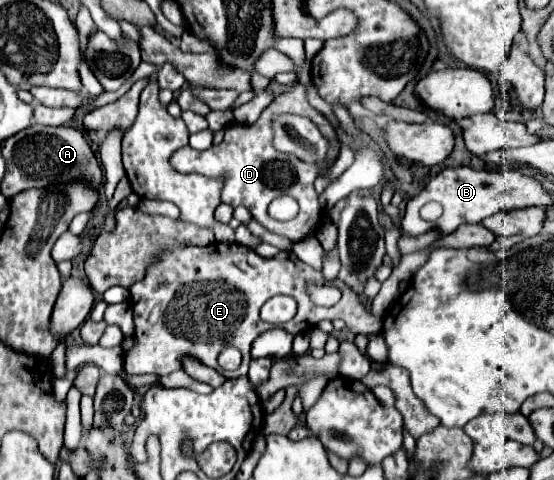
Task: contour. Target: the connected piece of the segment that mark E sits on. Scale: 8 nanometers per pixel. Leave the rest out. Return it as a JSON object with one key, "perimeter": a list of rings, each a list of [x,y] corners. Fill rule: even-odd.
{"perimeter":[[[210,243],[206,247],[180,247],[180,249],[174,249],[172,253],[164,255],[156,265],[152,265],[148,269],[148,275],[138,281],[136,285],[130,287],[130,303],[132,303],[132,311],[134,311],[134,347],[124,353],[124,369],[132,375],[146,375],[146,373],[154,373],[154,375],[166,375],[166,373],[172,373],[172,371],[178,371],[180,369],[180,363],[178,359],[182,355],[192,355],[196,359],[200,359],[204,365],[216,369],[218,373],[222,373],[224,377],[240,377],[240,375],[246,375],[248,373],[248,363],[250,363],[250,345],[252,341],[268,331],[272,325],[270,323],[264,323],[260,319],[260,307],[270,299],[274,297],[276,293],[282,293],[282,295],[290,295],[296,299],[298,303],[298,311],[296,315],[292,317],[290,323],[284,323],[282,329],[286,329],[288,333],[292,335],[298,335],[298,333],[304,333],[312,327],[316,327],[322,319],[342,319],[346,323],[346,327],[352,331],[352,333],[380,333],[382,329],[382,317],[374,317],[362,299],[356,299],[356,295],[352,295],[352,291],[348,291],[348,287],[344,287],[344,283],[340,283],[340,279],[334,279],[330,281],[332,285],[340,287],[342,291],[342,299],[332,305],[332,307],[318,307],[310,301],[308,293],[306,293],[306,281],[308,277],[312,279],[312,283],[326,283],[324,275],[320,269],[314,269],[310,265],[306,265],[304,261],[298,259],[298,255],[294,251],[280,251],[278,255],[266,259],[266,257],[260,257],[258,253],[254,253],[250,247],[246,245],[240,245],[240,243]],[[230,345],[230,347],[236,347],[240,353],[242,353],[242,363],[236,371],[224,371],[220,365],[218,365],[218,355],[220,351]]]}

